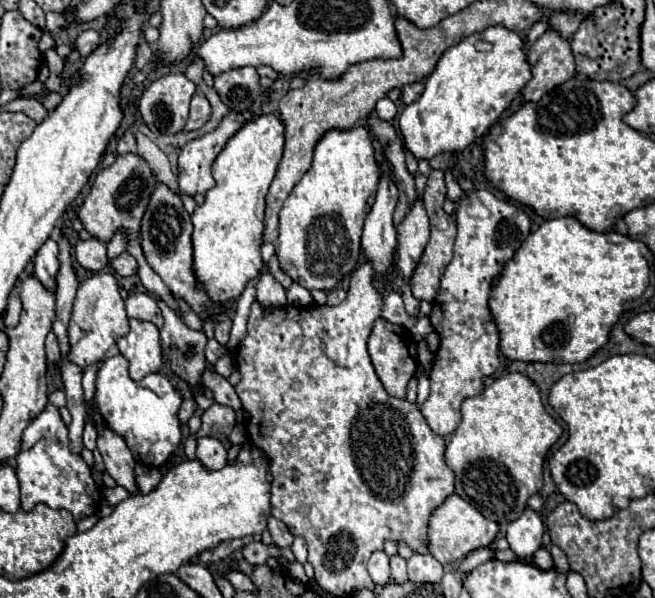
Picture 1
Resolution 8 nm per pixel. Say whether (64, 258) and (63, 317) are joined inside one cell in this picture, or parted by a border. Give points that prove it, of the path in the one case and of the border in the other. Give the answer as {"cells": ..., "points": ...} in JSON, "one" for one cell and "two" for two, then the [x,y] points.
{"cells":"one","points":[[67,288]]}

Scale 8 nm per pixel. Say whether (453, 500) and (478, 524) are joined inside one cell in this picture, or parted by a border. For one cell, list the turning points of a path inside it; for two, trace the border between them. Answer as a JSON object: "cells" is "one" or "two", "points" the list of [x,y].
{"cells":"one","points":[[468,527],[478,527]]}

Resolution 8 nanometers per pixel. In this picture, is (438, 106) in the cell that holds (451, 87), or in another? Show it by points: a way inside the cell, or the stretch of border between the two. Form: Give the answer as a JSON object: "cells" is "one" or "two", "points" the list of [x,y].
{"cells":"one","points":[[443,105]]}

